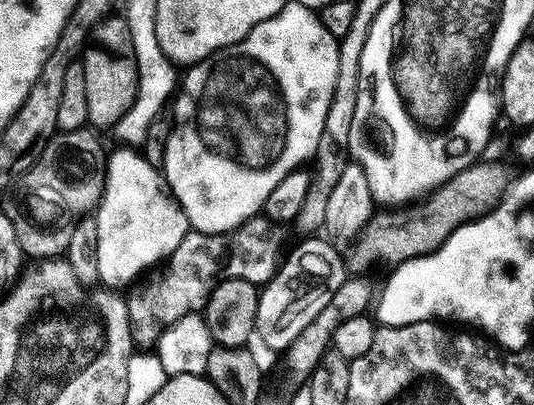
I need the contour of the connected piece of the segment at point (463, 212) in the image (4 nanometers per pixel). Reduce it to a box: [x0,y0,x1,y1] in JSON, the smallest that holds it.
[346,161,510,276]

